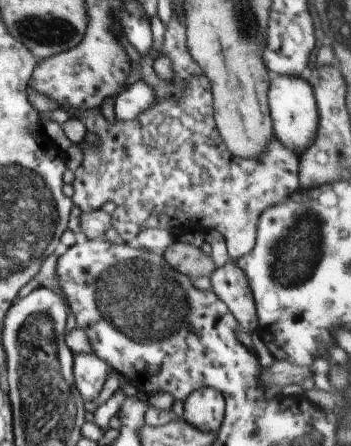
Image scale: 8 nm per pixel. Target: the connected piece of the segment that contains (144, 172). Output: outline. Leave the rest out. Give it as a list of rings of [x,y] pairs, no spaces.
[[[177,17],[165,24],[164,56],[169,57],[173,64],[175,77],[170,82],[161,81],[153,70],[153,61],[159,57],[157,51],[149,56],[142,56],[141,69],[143,81],[156,91],[155,103],[141,115],[130,122],[116,122],[111,125],[103,117],[101,109],[76,112],[76,117],[85,125],[87,131],[95,133],[101,139],[97,149],[88,147],[85,141],[79,143],[84,158],[76,169],[72,183],[74,194],[72,203],[83,214],[100,211],[101,205],[111,201],[116,205],[110,215],[112,228],[121,235],[125,243],[135,239],[136,235],[147,228],[159,228],[171,233],[175,238],[187,232],[189,227],[205,227],[217,229],[223,234],[228,257],[237,260],[249,253],[256,244],[259,218],[265,210],[283,203],[295,189],[299,189],[298,169],[299,156],[283,147],[274,137],[272,143],[259,160],[241,159],[234,156],[221,139],[216,121],[212,85],[199,65],[193,65],[186,42],[186,19],[178,21]]]

